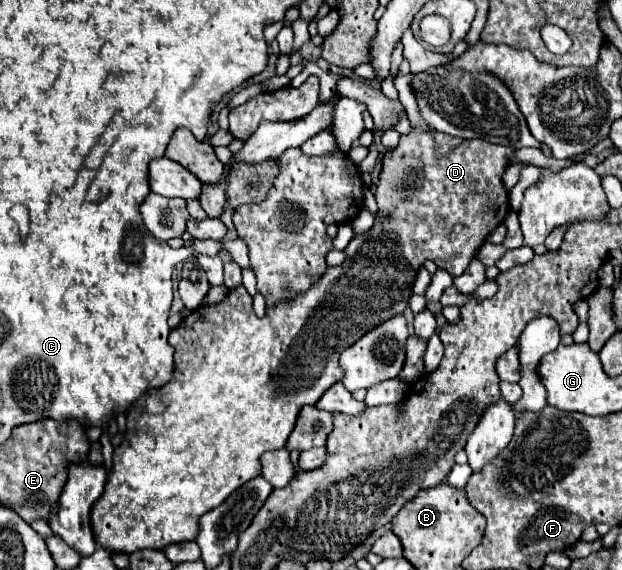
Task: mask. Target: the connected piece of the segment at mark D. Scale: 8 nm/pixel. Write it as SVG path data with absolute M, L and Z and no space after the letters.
M411 129L407 135L401 135L401 141L397 147L387 149L383 155L383 167L381 167L381 175L379 175L379 183L375 189L375 199L379 205L379 213L375 215L375 223L369 231L355 235L351 239L351 243L345 249L345 263L337 265L337 267L327 267L325 275L321 275L321 279L317 279L317 283L313 283L313 287L309 287L309 291L295 295L293 299L285 299L285 303L277 303L277 307L267 307L265 317L257 317L253 311L253 297L247 293L245 285L237 285L233 291L227 293L227 297L217 303L217 305L201 305L195 311L191 311L181 323L179 327L175 327L169 335L169 343L175 349L175 371L171 381L157 389L157 391L149 391L153 407L149 397L141 397L133 409L129 409L127 413L127 433L121 441L121 445L113 451L113 467L105 485L105 493L103 497L95 503L93 511L91 511L91 521L93 521L93 531L97 535L97 543L105 545L105 549L109 551L121 551L121 553L133 553L137 549L163 549L171 543L181 543L181 541L193 541L199 535L199 519L203 513L219 507L233 491L237 491L243 483L247 483L249 479L255 479L257 475L261 475L261 463L259 457L265 451L277 451L287 443L289 433L295 427L295 419L301 411L301 407L305 405L315 405L321 395L335 383L341 381L341 367L337 367L337 359L341 355L341 351L345 351L345 347L351 347L357 339L361 339L361 335L365 335L369 329L377 327L377 323L383 323L385 319L391 319L395 315L401 315L407 309L409 297L411 297L411 287L417 279L417 271L423 267L423 263L427 259L435 261L439 269L445 269L451 277L457 277L465 271L465 267L469 267L471 259L475 259L479 247L487 241L487 237L491 235L491 231L503 223L505 215L509 213L509 191L505 189L503 183L503 173L507 169L507 165L513 163L517 149L513 147L503 147L503 145L493 145L489 141L481 141L481 139L471 139L471 141L463 141L457 137L449 137L445 133L439 133L435 129L429 131L421 131L421 129Z

